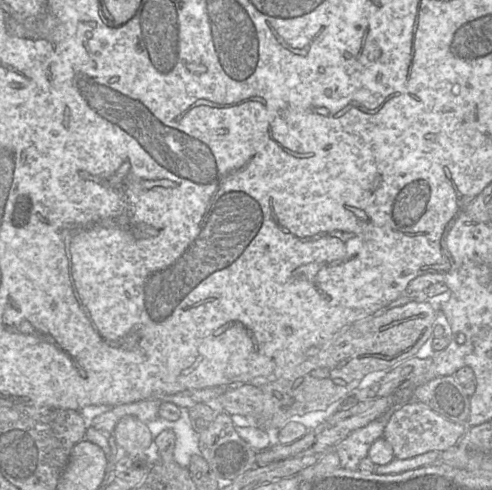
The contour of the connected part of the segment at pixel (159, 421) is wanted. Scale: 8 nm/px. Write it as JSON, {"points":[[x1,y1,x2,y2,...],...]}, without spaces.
{"points":[[180,408,180,417,176,421,167,421,160,417,156,419,156,424,163,427,163,430,173,430,175,434,173,461,185,468,190,465,191,458,195,454,200,454,199,438,201,433,194,431,191,427,188,410]]}

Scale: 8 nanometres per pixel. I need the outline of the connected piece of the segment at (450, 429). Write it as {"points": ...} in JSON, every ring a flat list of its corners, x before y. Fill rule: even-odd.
{"points":[[418,401,402,403,391,415,383,438,391,445,395,459,410,459,431,451,444,452,457,445,468,426,450,421]]}

